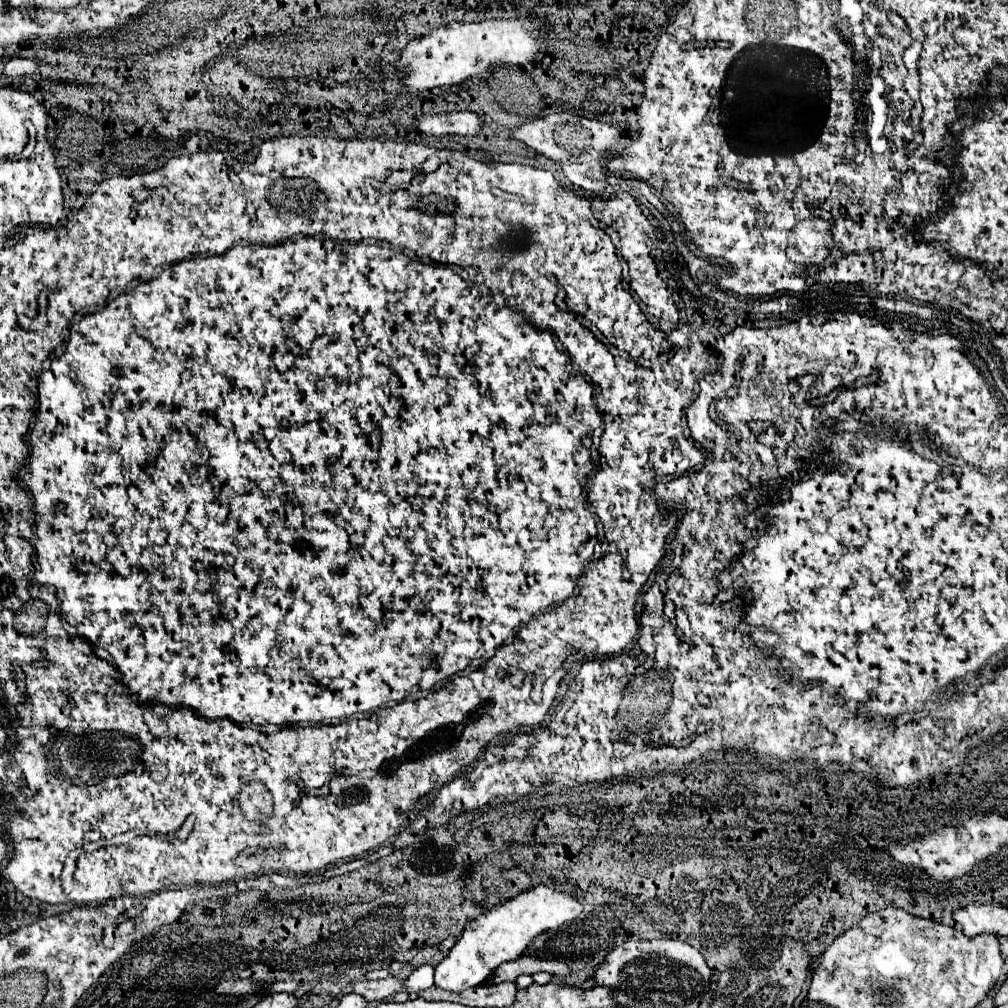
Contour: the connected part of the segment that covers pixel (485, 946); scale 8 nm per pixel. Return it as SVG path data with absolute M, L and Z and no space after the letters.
M537 885L513 899L507 899L483 915L467 921L465 931L457 939L449 955L435 967L435 985L447 991L465 991L481 985L501 963L521 957L527 945L545 931L573 923L583 911L577 897L557 891L555 887Z

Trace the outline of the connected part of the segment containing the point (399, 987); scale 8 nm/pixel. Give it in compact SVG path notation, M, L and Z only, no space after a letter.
M387 977L387 979L381 979L381 981L359 981L359 983L353 983L353 991L363 995L367 1001L383 1001L385 997L397 993L397 991L405 991L405 983L395 979L395 977Z

